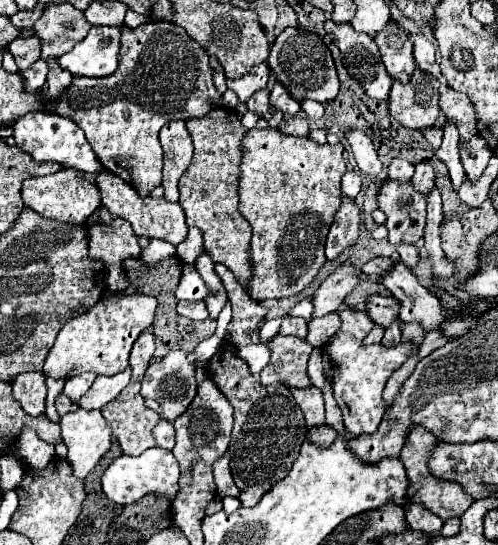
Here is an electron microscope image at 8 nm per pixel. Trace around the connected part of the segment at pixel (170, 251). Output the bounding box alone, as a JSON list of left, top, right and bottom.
[142,240,176,264]

